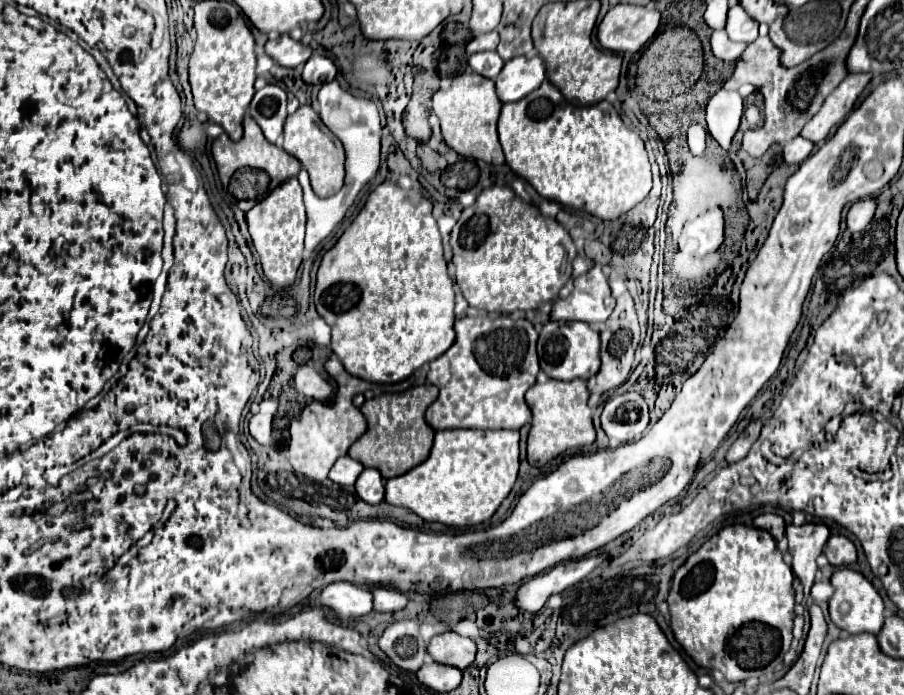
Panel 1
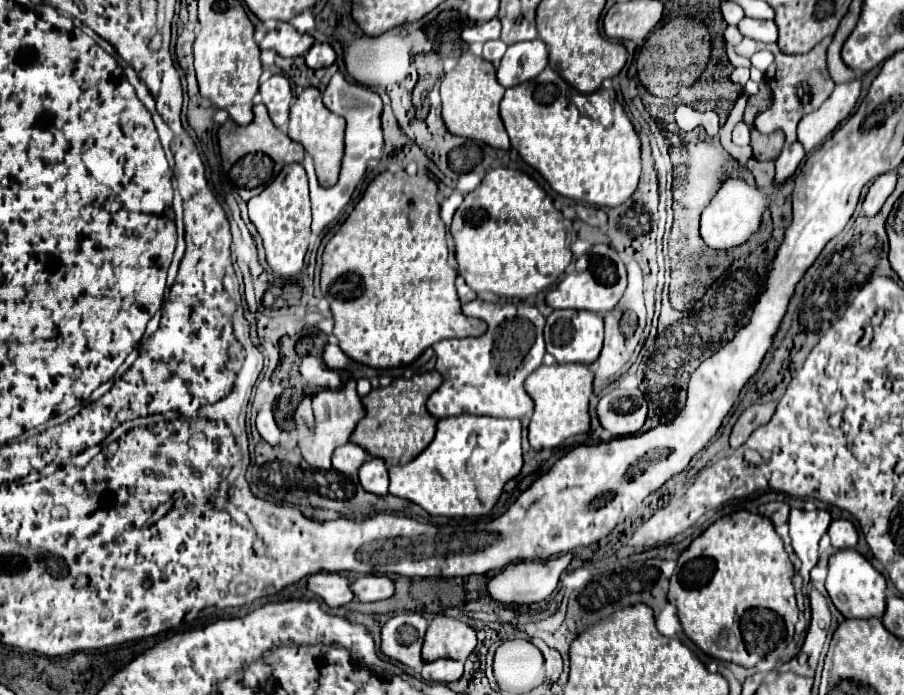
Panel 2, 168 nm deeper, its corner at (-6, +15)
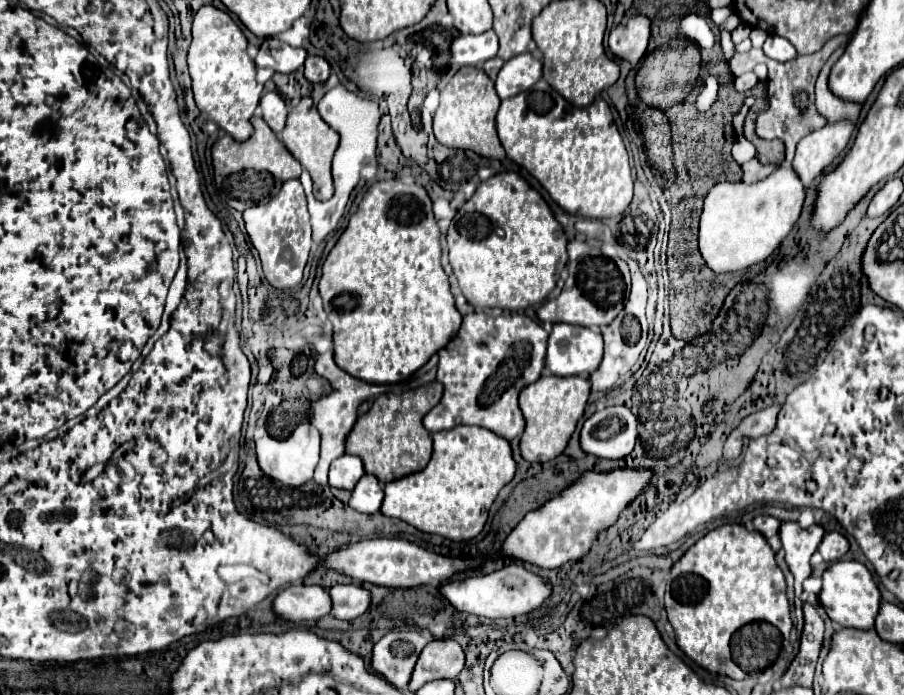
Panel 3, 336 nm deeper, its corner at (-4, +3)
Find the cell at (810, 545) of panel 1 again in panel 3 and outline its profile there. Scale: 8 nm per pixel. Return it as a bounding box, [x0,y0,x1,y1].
[780,521,824,599]

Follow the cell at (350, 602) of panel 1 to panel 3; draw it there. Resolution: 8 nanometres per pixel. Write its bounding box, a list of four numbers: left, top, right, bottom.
[274,585,330,621]

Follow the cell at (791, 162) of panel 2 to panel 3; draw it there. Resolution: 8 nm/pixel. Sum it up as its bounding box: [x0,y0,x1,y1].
[700,165,804,273]

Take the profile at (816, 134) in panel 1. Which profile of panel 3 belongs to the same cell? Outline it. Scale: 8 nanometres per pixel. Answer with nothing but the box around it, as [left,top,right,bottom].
[792,121,854,185]

